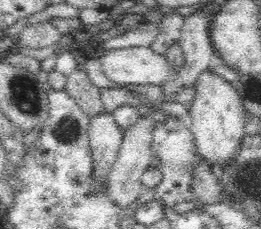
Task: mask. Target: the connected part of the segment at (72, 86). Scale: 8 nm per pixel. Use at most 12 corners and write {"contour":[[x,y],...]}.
{"contour":[[84,66],[67,75],[65,90],[89,117],[105,112]]}

